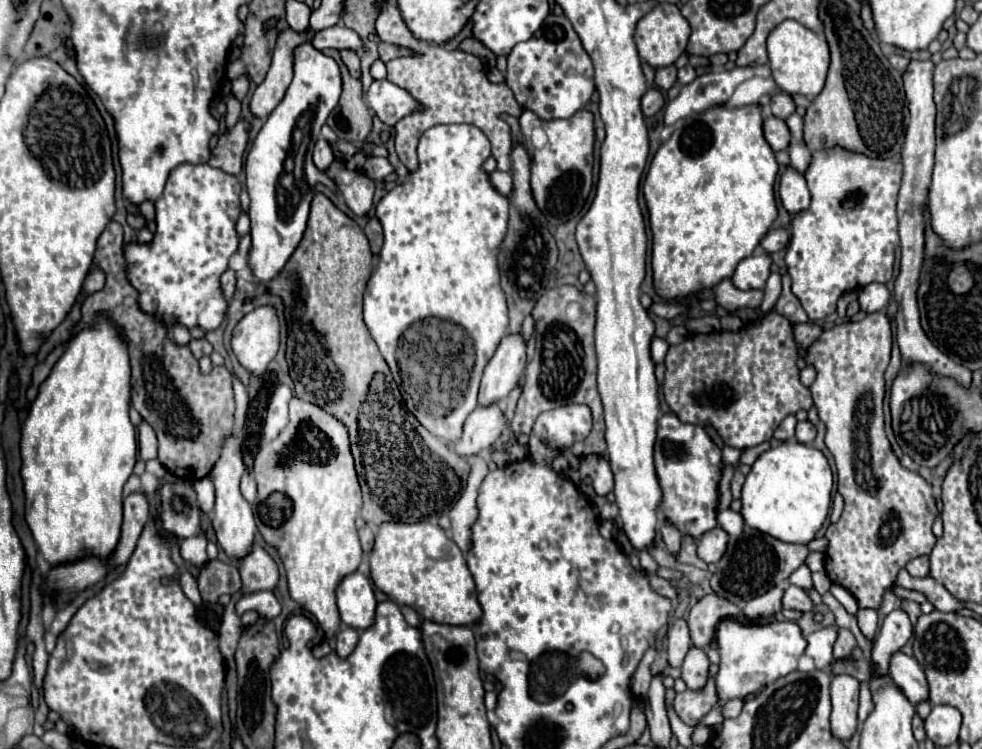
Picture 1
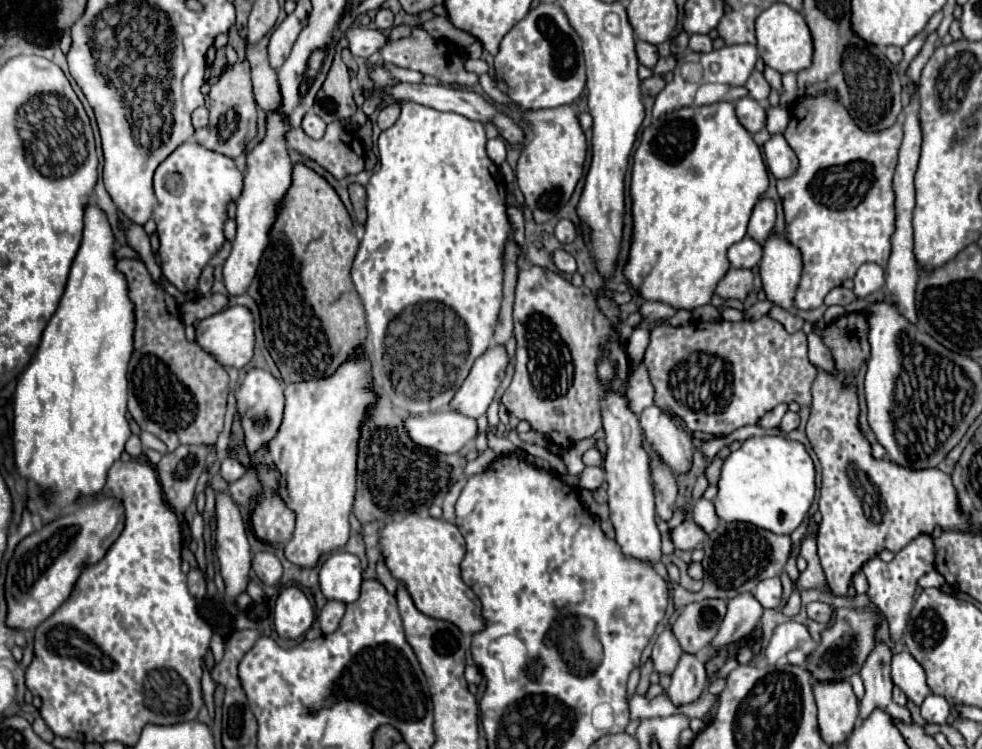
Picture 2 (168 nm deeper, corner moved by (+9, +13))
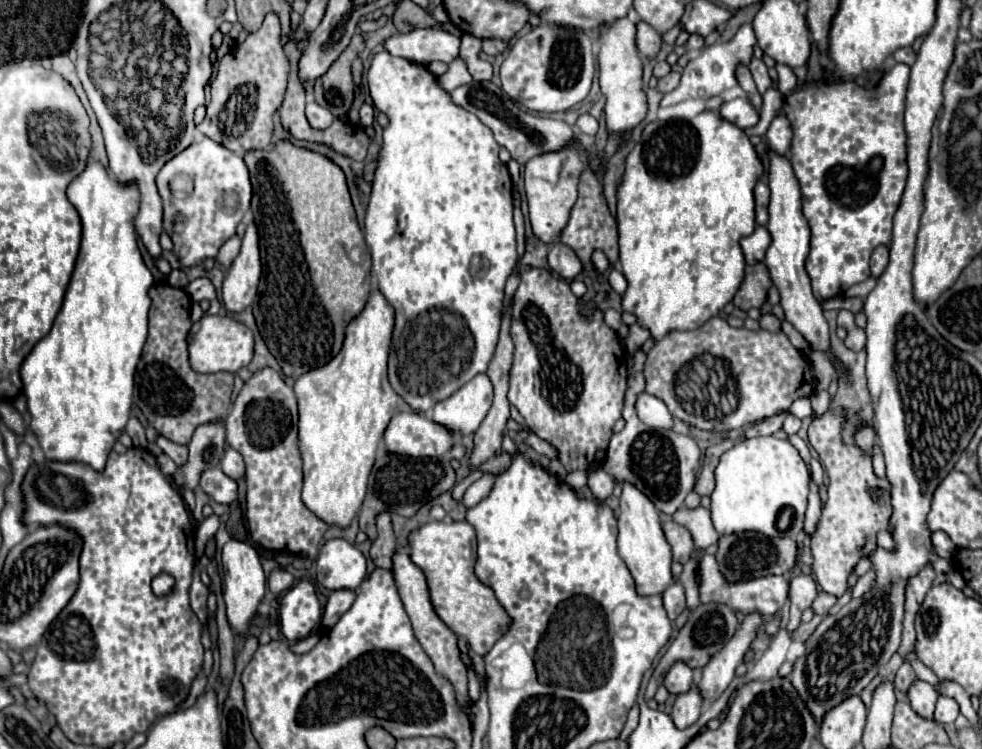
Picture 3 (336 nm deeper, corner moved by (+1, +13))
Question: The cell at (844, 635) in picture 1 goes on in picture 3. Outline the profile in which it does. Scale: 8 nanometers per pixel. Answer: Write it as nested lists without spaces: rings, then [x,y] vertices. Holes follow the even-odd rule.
[[[819,592],[819,594],[817,594],[817,598],[815,598],[815,600],[813,600],[813,604],[811,604],[811,610],[813,610],[815,614],[825,616],[825,614],[829,612],[829,608],[831,608],[831,606],[835,606],[835,602],[837,602],[837,598],[835,598],[835,596],[831,596],[831,594],[827,594],[827,592]]]

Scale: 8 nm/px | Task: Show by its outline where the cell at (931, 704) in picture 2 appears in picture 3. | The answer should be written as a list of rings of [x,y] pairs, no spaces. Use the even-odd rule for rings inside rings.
[[[941,696],[937,700],[937,710],[935,710],[935,720],[941,724],[951,724],[959,716],[959,704],[953,698]]]

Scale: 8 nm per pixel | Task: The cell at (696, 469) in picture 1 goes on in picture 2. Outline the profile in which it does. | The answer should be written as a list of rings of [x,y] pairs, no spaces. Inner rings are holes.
[[[649,406],[639,414],[641,428],[653,452],[677,474],[689,474],[693,462],[693,438],[677,418],[659,406]]]

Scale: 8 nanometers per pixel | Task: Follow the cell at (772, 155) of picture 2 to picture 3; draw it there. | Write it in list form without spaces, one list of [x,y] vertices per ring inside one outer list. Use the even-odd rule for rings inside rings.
[[[779,112],[775,116],[775,120],[771,122],[765,138],[767,138],[767,142],[771,144],[771,148],[777,154],[785,156],[789,152],[789,146],[791,146],[791,124],[789,124],[787,116],[783,116],[783,112]]]

